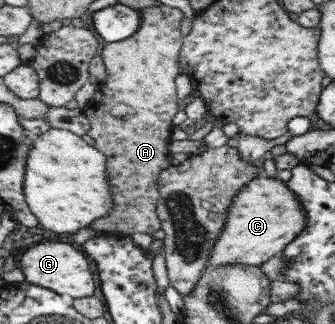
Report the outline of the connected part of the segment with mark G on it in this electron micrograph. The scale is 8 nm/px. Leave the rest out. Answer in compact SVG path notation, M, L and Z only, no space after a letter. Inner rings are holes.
M63 242L39 243L21 256L20 265L23 280L57 294L68 294L74 299L93 296L95 292L95 278L89 268L89 260L76 246L63 244Z

